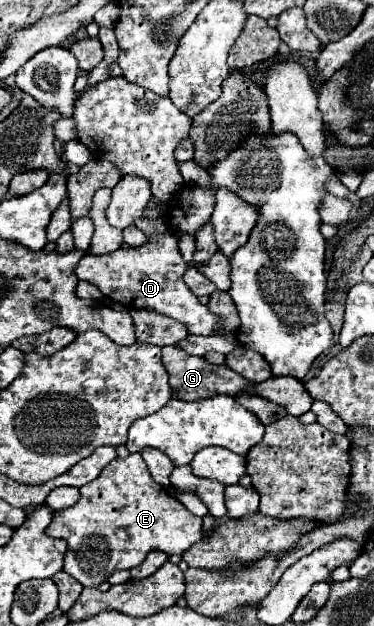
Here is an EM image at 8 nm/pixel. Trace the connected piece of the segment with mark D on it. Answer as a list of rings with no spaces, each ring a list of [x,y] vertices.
[[[167,233],[163,237],[147,239],[147,243],[141,247],[117,249],[115,253],[99,257],[85,255],[75,267],[75,275],[83,281],[93,283],[109,301],[121,303],[125,309],[157,311],[183,323],[191,335],[221,335],[235,341],[233,331],[221,329],[221,317],[211,313],[209,307],[203,305],[199,297],[191,293],[191,289],[187,289],[183,281],[187,267],[189,265],[183,261],[177,247],[177,237],[173,233]]]

